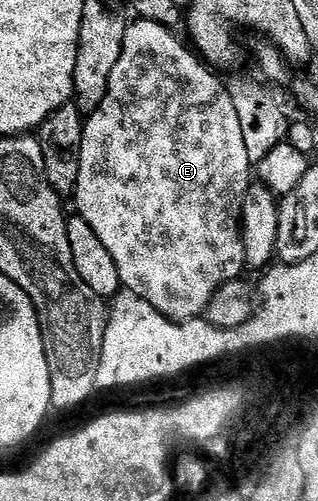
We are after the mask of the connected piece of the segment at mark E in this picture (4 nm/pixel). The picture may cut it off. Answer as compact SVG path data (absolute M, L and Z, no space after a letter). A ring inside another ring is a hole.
M133 20L125 30L123 38L123 54L119 54L119 62L115 62L115 70L111 70L111 82L107 86L107 94L101 105L88 113L83 130L83 142L79 154L79 174L77 178L76 215L81 216L95 230L99 242L107 246L107 254L115 258L115 270L119 270L121 287L126 292L139 294L143 302L151 302L159 314L168 320L196 320L204 313L211 298L227 282L238 279L241 271L246 271L245 251L241 237L241 203L251 187L251 163L248 160L246 143L243 142L242 127L239 126L238 115L231 94L226 88L226 81L217 76L210 65L206 64L192 47L181 45L182 37L170 32L159 22Z

